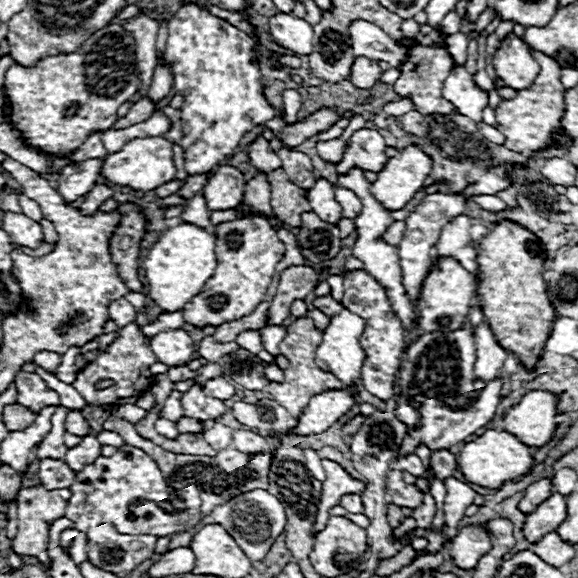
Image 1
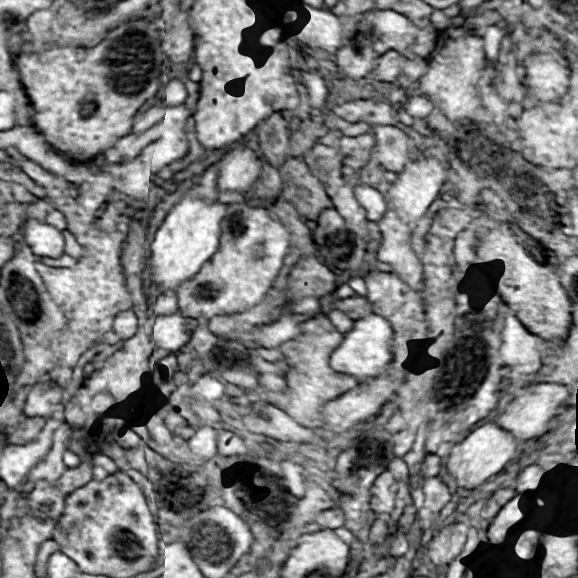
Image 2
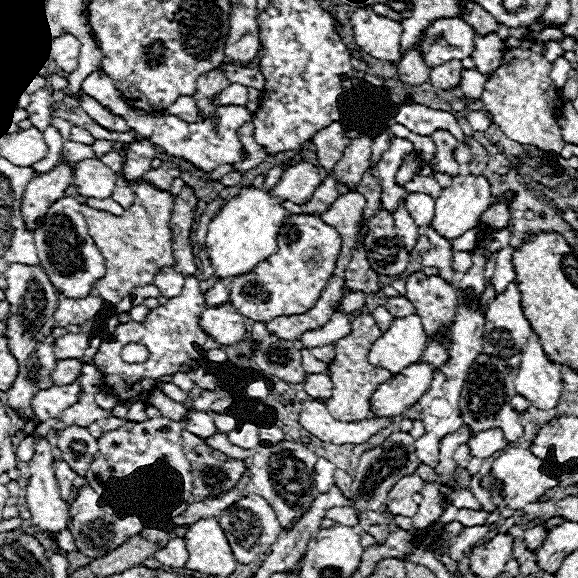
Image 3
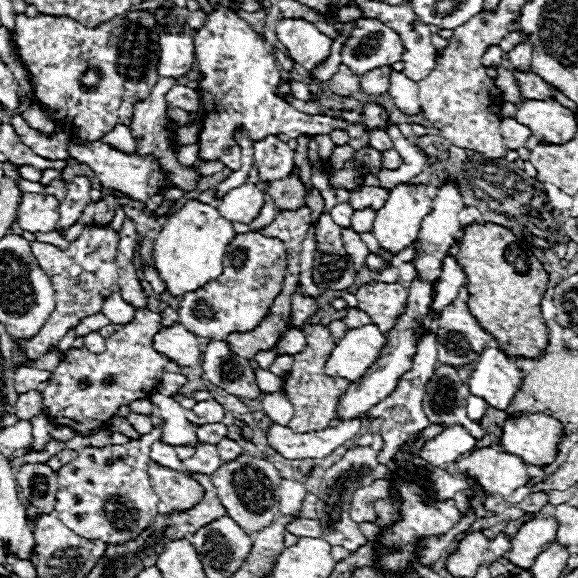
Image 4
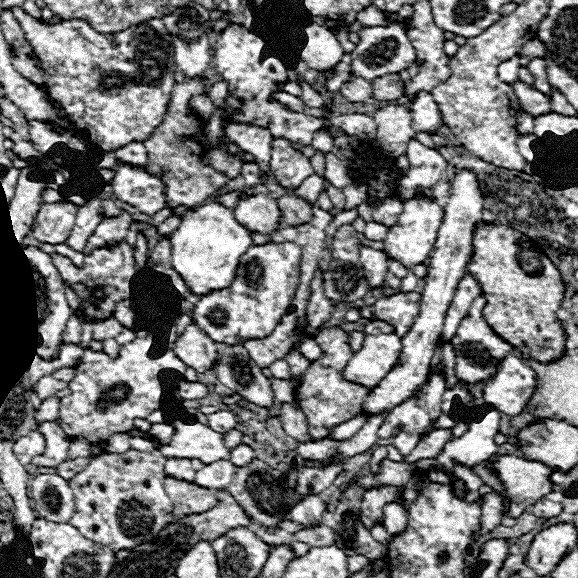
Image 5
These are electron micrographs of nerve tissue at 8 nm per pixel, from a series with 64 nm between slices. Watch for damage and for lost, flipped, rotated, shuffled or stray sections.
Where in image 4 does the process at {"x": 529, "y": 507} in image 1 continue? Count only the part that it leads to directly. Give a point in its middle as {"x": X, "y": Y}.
{"x": 501, "y": 545}

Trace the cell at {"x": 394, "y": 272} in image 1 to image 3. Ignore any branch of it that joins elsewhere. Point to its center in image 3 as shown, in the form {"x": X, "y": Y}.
{"x": 441, "y": 257}

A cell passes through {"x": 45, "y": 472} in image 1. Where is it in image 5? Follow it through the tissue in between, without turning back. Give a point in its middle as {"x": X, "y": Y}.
{"x": 54, "y": 501}

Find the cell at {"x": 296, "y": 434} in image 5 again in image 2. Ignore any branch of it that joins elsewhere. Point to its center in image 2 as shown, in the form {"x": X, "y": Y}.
{"x": 270, "y": 383}

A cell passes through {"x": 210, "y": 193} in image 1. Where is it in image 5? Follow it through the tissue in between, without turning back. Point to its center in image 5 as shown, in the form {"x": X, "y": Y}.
{"x": 260, "y": 212}

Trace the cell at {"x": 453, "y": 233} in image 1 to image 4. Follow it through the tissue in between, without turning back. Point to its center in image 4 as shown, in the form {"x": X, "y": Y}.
{"x": 453, "y": 278}

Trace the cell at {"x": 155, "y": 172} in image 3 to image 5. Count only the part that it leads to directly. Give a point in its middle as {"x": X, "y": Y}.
{"x": 113, "y": 230}

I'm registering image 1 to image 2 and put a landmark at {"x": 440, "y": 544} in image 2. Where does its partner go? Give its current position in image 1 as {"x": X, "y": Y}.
{"x": 468, "y": 541}

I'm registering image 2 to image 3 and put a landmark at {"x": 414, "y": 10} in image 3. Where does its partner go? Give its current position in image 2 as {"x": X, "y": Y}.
{"x": 346, "y": 4}

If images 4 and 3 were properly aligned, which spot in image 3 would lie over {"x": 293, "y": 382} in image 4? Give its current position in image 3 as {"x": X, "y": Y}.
{"x": 336, "y": 368}

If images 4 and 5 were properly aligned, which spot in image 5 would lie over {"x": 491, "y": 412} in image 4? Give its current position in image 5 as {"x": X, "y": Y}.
{"x": 507, "y": 419}

